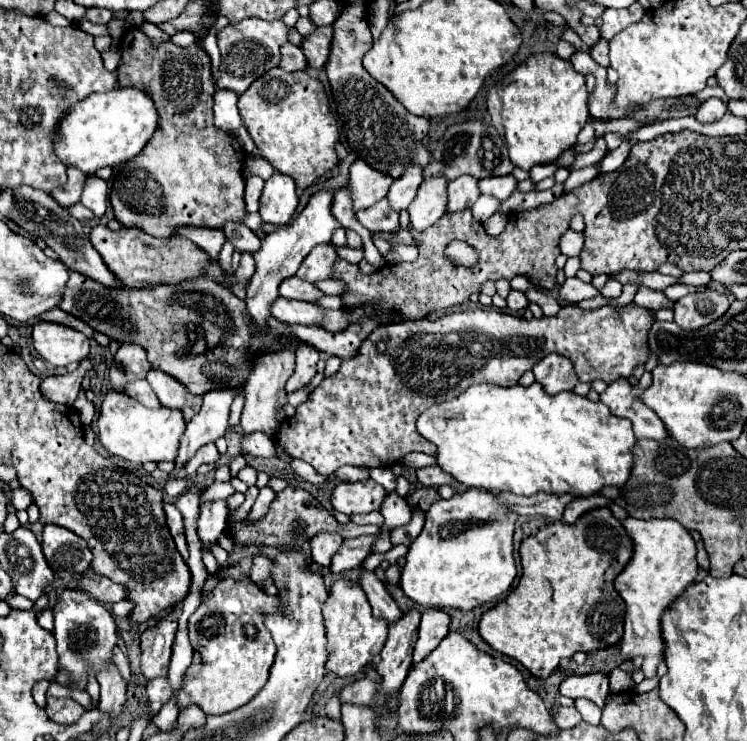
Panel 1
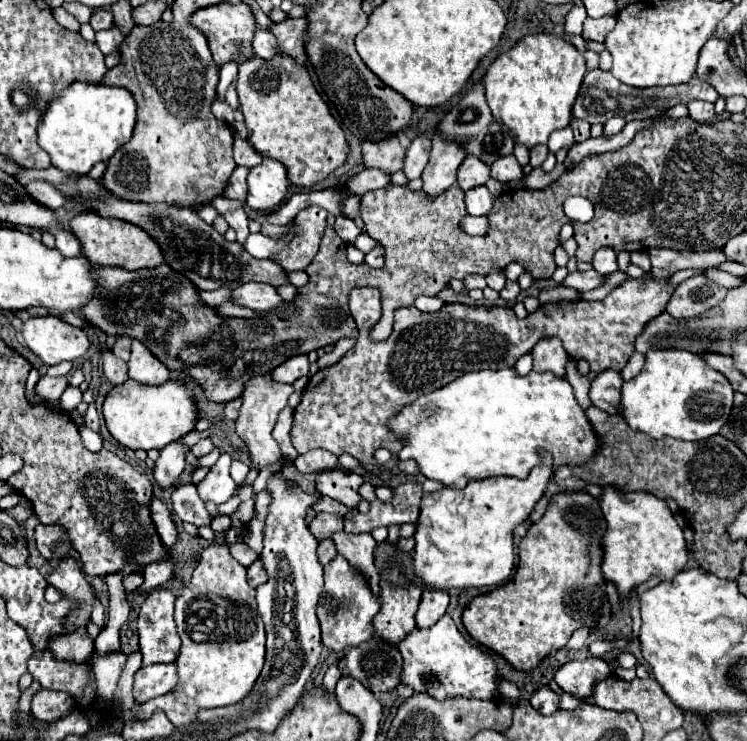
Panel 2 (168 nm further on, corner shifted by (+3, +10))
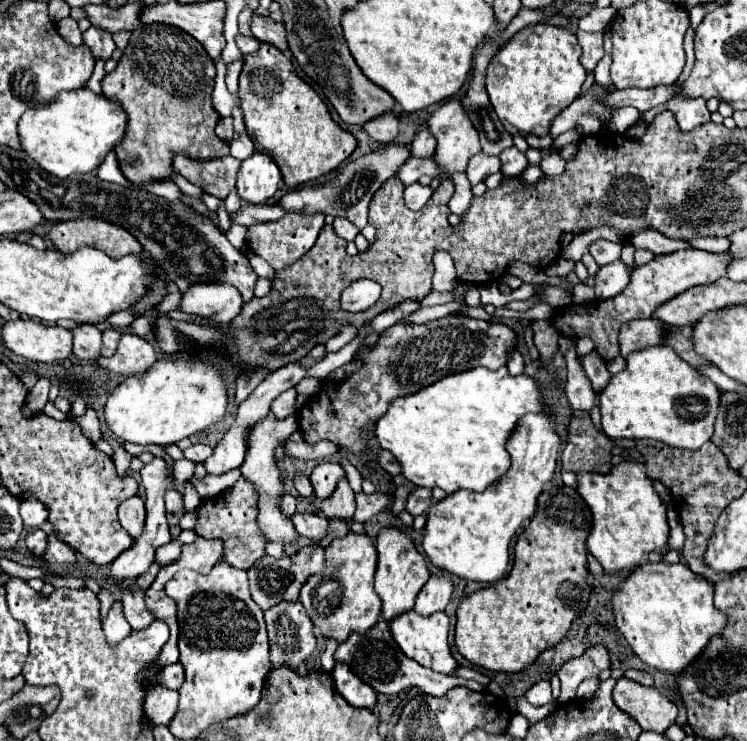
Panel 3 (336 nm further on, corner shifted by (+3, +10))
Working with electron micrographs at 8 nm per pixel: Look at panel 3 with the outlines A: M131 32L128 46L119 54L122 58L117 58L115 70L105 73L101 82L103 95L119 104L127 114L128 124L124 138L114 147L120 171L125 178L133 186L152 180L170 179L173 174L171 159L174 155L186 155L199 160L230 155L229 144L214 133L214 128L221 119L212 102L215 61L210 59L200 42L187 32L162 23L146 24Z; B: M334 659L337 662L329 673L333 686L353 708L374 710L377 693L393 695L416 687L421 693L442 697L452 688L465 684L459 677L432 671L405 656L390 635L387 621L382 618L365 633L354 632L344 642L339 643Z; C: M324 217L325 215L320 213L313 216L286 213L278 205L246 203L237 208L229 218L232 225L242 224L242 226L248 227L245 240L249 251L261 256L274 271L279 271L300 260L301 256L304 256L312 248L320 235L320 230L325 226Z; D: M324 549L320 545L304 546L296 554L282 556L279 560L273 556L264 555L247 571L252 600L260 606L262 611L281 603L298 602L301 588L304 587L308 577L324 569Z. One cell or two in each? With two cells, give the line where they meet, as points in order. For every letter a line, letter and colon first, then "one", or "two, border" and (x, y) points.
A: one
B: two, border (337, 661), (344, 662), (377, 692)
C: two, border (286, 214), (277, 219), (253, 223), (248, 227)
D: one

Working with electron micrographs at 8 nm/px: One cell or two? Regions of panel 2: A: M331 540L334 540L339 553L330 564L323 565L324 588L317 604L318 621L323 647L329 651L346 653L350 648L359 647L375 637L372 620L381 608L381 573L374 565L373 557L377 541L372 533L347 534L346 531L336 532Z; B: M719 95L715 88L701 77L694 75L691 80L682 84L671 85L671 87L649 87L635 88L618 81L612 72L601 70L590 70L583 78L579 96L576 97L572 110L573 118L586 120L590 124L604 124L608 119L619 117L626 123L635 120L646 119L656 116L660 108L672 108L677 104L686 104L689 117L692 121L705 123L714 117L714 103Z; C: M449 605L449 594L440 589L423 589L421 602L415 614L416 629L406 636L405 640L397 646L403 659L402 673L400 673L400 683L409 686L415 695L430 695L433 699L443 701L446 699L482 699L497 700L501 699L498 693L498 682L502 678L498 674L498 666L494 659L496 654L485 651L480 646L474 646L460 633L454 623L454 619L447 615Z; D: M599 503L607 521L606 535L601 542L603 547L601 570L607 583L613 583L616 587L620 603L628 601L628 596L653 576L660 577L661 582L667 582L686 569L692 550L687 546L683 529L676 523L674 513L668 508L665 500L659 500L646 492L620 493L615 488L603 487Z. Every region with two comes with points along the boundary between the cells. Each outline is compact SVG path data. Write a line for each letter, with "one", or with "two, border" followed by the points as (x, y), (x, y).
A: two, border (339, 552), (363, 579), (371, 593), (380, 601)
B: two, border (713, 103), (704, 99), (692, 99), (686, 104)
C: two, border (446, 615), (427, 628), (416, 627)
D: one

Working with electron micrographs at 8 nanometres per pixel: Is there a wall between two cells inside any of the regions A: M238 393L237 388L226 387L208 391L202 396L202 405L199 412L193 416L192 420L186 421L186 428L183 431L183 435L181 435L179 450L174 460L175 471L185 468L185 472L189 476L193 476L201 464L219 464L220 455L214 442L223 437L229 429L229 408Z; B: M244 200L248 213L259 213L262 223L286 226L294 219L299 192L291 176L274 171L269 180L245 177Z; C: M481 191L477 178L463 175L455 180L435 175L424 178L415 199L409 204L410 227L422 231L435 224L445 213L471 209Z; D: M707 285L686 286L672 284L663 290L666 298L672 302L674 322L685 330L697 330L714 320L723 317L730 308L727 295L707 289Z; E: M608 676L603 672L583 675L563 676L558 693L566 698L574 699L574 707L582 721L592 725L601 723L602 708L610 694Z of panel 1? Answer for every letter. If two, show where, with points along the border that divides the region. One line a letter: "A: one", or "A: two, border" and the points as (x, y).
A: two, border (213, 443), (207, 442), (204, 444), (186, 462), (185, 467)
B: two, border (265, 181), (258, 197), (258, 212)
C: two, border (450, 181), (447, 184), (446, 212)
D: two, border (707, 289), (692, 291), (674, 302)
E: two, border (574, 699), (577, 697), (590, 699), (601, 709)

